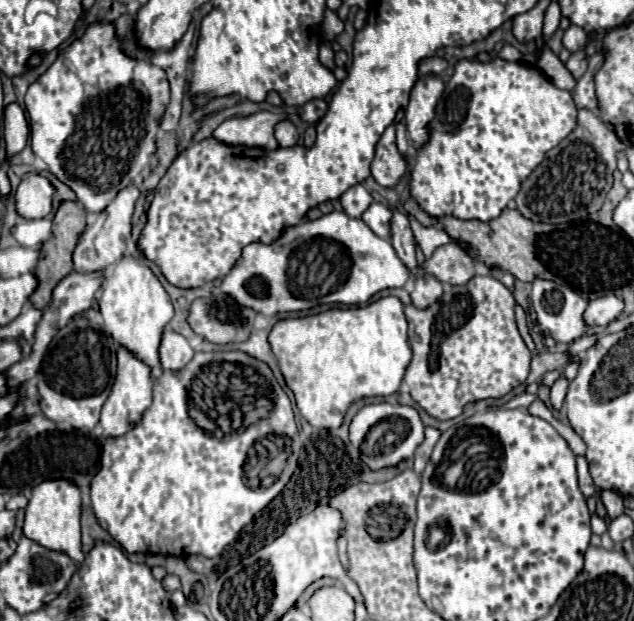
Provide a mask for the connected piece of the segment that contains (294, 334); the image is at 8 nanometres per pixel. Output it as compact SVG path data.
M388 296L364 308L350 308L350 310L332 308L316 316L280 320L274 324L268 336L268 342L280 364L286 384L292 388L296 396L300 414L314 428L332 430L342 426L346 410L356 400L368 398L368 396L390 396L398 392L404 372L412 360L412 350L410 350L406 332L408 332L408 322L404 316L404 306L398 298Z

